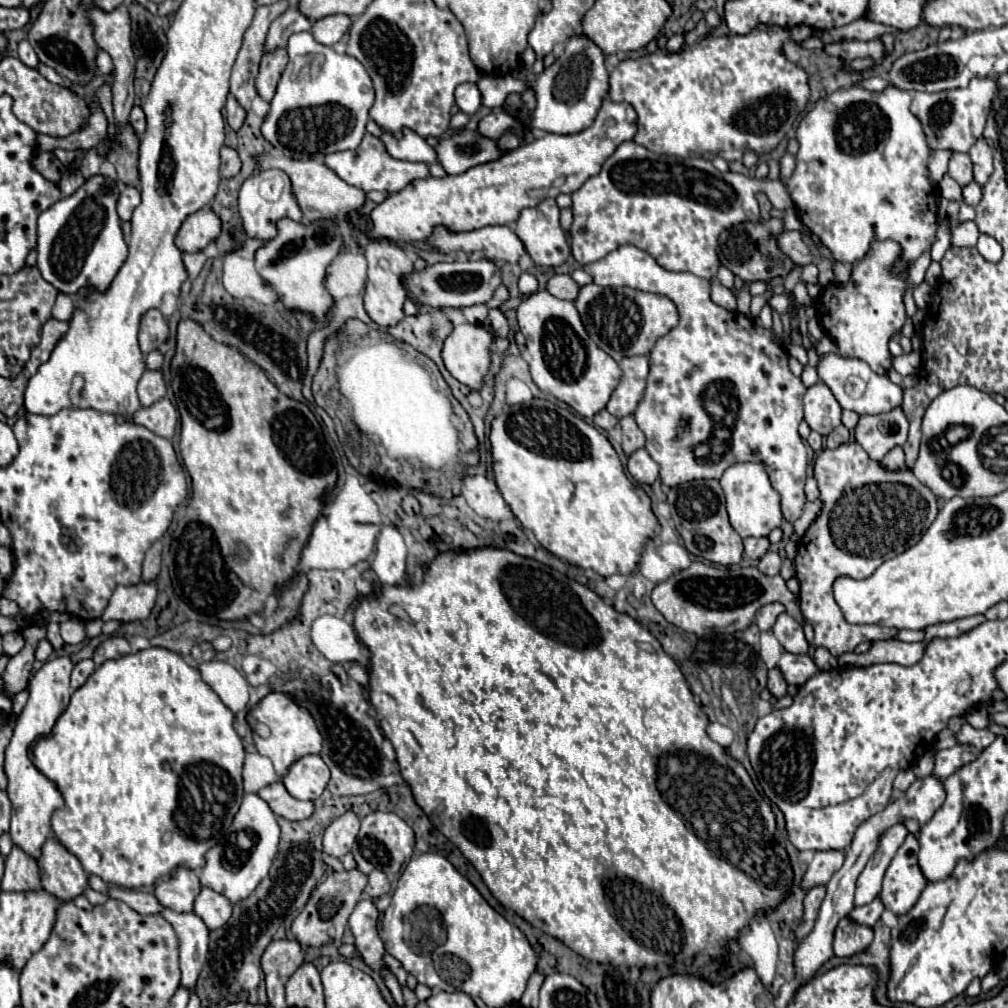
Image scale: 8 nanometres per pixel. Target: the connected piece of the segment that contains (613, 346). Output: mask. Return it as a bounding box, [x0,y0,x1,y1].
[575,283,679,361]

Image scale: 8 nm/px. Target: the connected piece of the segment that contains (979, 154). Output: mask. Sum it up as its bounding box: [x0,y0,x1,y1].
[969,139,993,185]

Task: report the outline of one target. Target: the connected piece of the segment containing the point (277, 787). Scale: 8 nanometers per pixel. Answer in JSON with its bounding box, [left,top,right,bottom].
[257,781,313,821]

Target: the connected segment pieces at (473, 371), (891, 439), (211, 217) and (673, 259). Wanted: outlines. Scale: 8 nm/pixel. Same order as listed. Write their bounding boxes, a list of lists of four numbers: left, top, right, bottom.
[[443,325,493,389],[855,407,909,461],[175,209,221,253],[571,141,759,279]]

